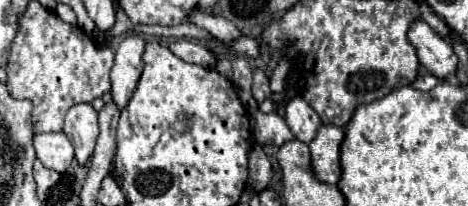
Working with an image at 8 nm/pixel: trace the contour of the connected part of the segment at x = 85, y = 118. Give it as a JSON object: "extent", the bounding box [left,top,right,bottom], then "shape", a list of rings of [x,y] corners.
{"extent":[63,103,99,163],"shape":[[[89,103],[73,105],[65,115],[63,133],[71,139],[75,147],[75,159],[85,163],[95,149],[95,141],[99,135],[97,127],[97,111]]]}

